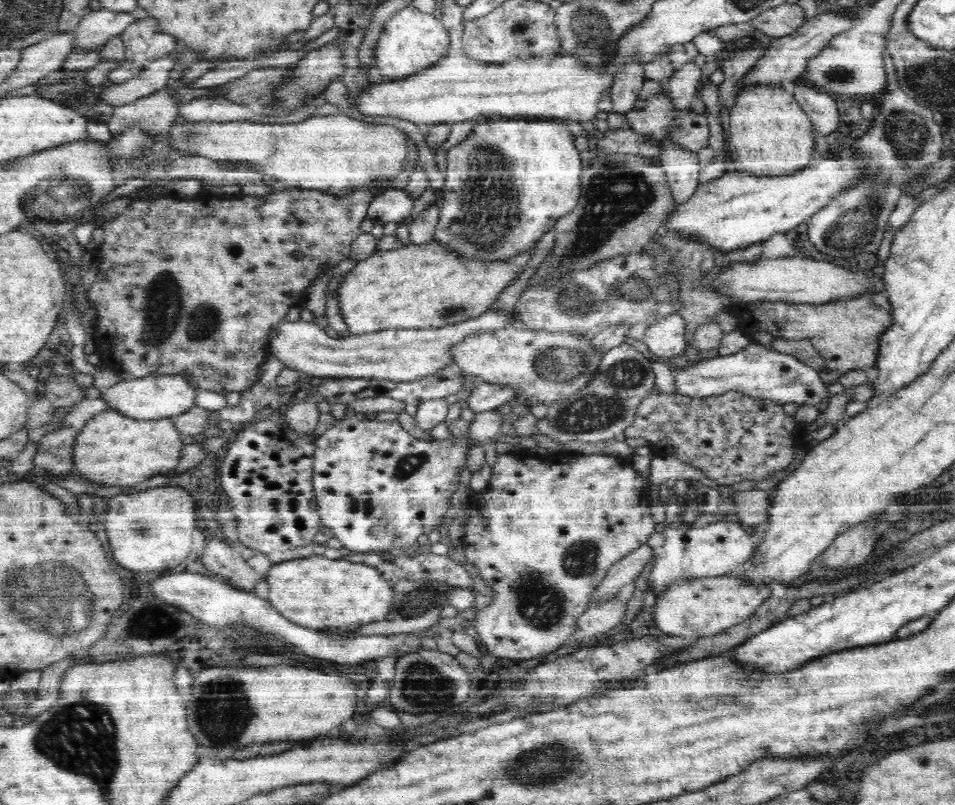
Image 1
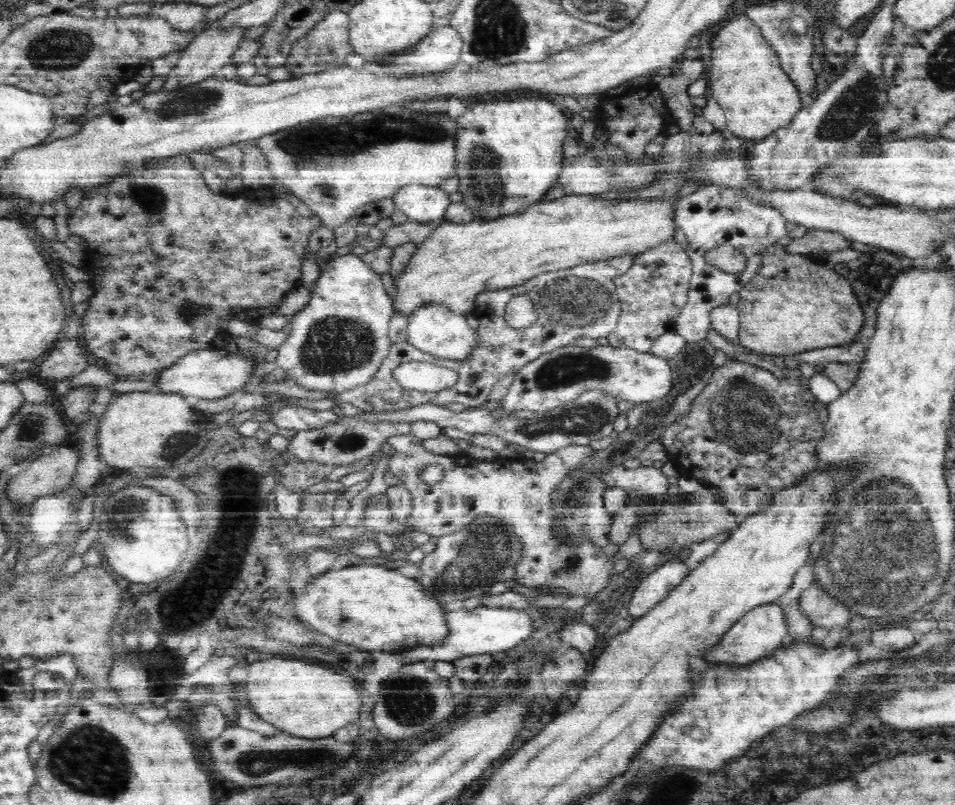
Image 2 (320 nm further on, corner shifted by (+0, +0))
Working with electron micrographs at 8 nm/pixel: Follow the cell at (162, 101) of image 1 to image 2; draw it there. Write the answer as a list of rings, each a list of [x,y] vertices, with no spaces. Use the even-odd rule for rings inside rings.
[[[210,26],[208,30],[204,30],[201,34],[189,44],[182,52],[177,66],[165,78],[162,89],[164,91],[175,91],[183,86],[190,86],[206,80],[208,77],[218,75],[220,69],[226,65],[232,64],[232,56],[238,50],[240,43],[245,40],[245,28],[232,26],[228,30],[221,30],[217,26]]]

